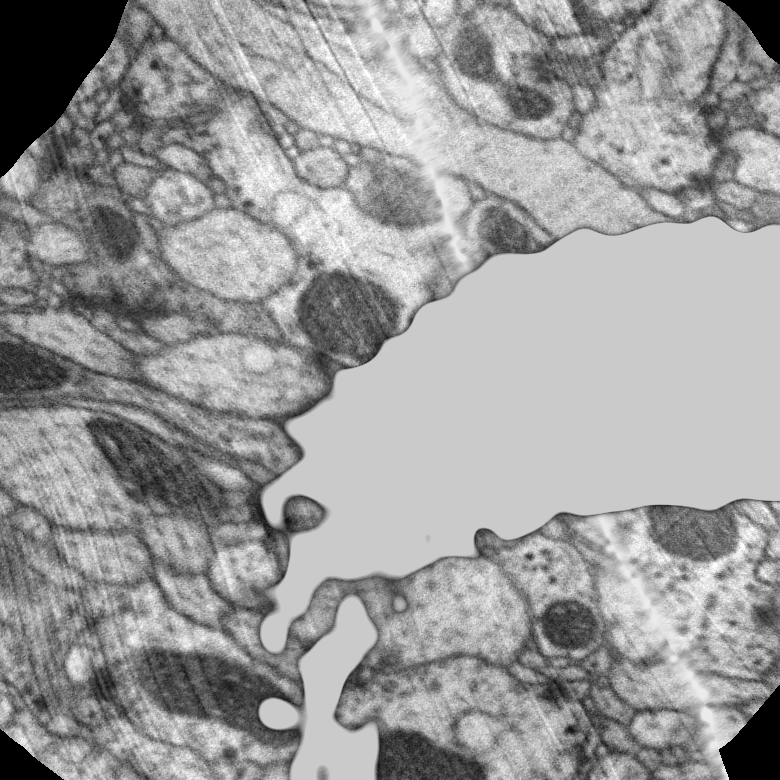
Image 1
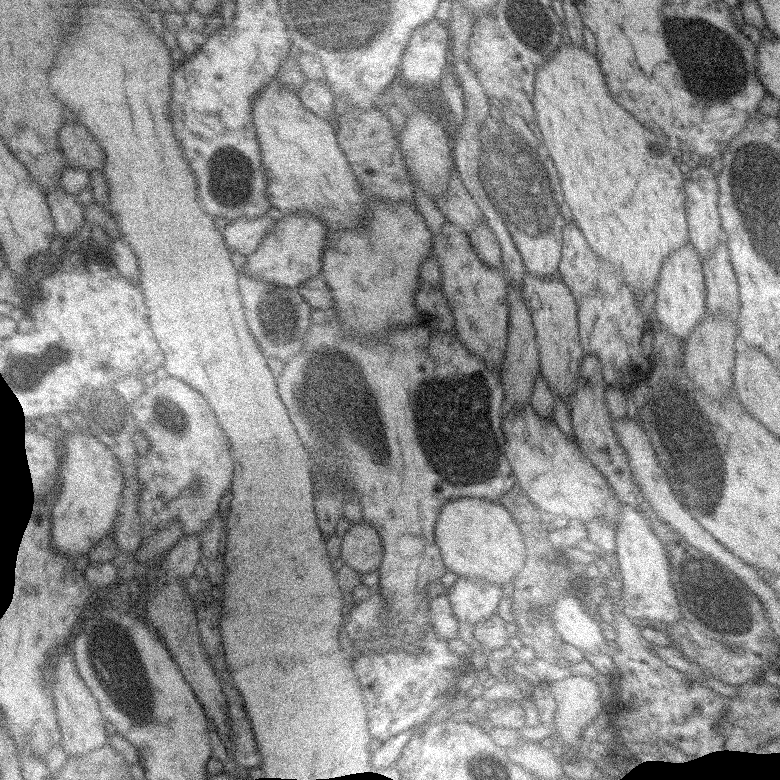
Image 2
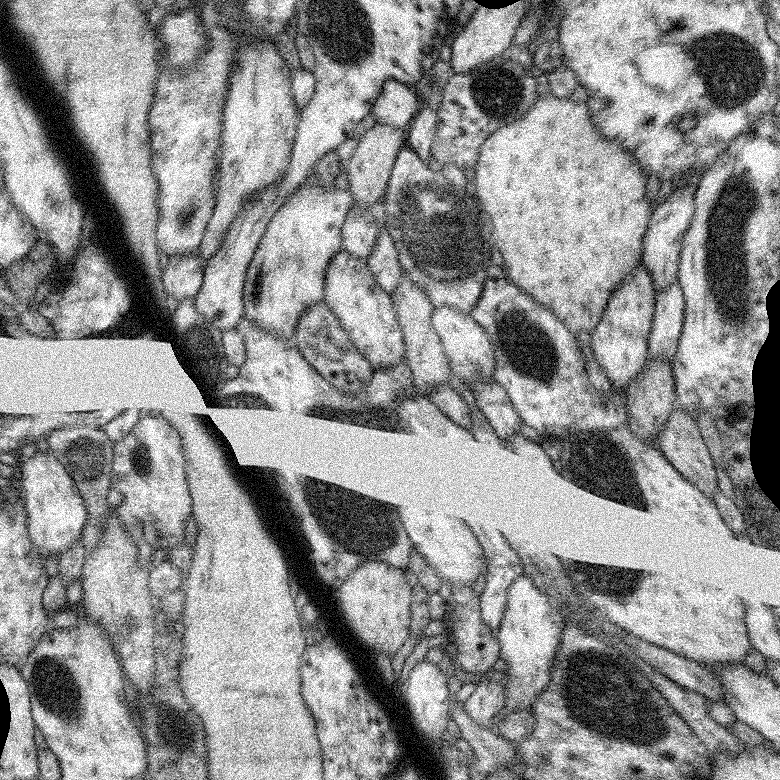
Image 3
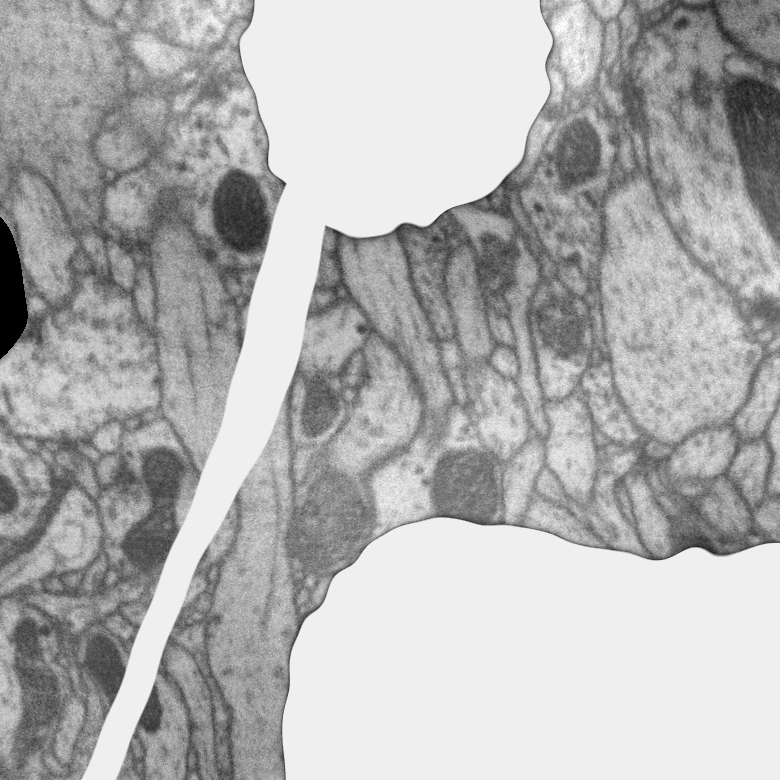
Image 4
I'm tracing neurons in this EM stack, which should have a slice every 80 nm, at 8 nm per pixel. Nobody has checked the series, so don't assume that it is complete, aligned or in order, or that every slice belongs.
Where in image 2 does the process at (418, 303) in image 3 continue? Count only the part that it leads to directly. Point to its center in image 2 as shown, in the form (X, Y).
(521, 366)

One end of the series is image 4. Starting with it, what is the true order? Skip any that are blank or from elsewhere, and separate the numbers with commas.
4, 1, 2, 3

